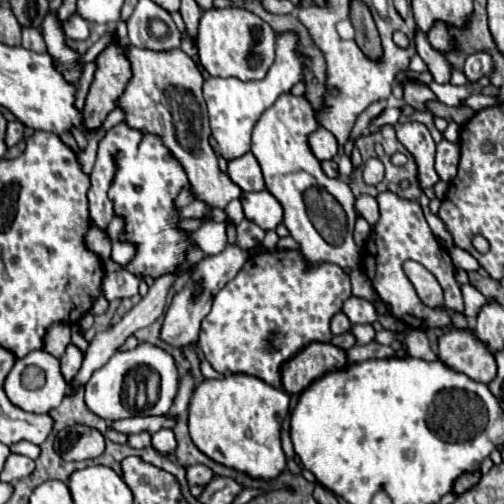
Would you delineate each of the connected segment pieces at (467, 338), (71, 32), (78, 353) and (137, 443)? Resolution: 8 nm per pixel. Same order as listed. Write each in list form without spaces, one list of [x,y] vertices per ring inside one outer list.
[[[451,329],[439,337],[439,359],[467,377],[489,383],[497,375],[491,349],[469,329]]]
[[[75,13],[63,23],[63,31],[69,39],[87,39],[89,37],[89,21],[83,19],[79,13]]]
[[[69,343],[67,349],[65,349],[65,353],[63,353],[63,357],[61,357],[63,377],[65,377],[67,381],[71,381],[71,375],[75,375],[75,371],[79,371],[81,361],[83,361],[83,351],[81,351],[77,345]]]
[[[141,431],[141,433],[135,433],[135,435],[131,435],[127,443],[129,443],[131,447],[135,447],[135,449],[149,447],[149,443],[151,443],[151,435],[149,435],[147,431]]]

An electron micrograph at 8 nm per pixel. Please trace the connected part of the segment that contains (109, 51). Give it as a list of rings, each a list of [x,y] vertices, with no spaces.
[[[115,41],[97,57],[97,65],[83,109],[83,131],[101,129],[105,117],[115,109],[115,99],[123,93],[123,87],[131,77],[131,67]]]

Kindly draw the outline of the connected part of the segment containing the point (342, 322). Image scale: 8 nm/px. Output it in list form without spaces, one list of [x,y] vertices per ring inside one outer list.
[[[337,313],[331,319],[331,331],[333,331],[333,335],[341,335],[341,333],[351,331],[351,323],[349,323],[349,319],[347,319],[345,313]]]

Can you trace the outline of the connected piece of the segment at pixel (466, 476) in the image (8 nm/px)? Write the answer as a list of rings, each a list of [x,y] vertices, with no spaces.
[[[473,471],[473,473],[463,473],[463,475],[455,481],[455,485],[453,485],[453,493],[455,493],[455,495],[465,493],[467,489],[471,489],[471,487],[479,481],[479,477],[481,477],[481,473],[479,473],[479,471]]]

